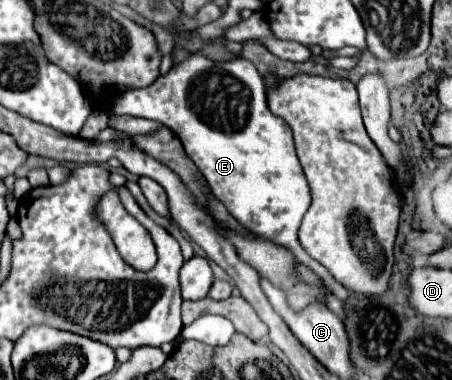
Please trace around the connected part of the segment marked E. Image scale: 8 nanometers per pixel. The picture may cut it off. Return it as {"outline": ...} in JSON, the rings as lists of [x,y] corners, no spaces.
{"outline":[[[190,55],[180,65],[172,67],[166,75],[158,77],[152,85],[124,93],[120,99],[116,99],[112,113],[154,119],[166,125],[170,131],[174,131],[176,137],[182,141],[186,155],[192,159],[192,163],[208,181],[212,193],[248,231],[268,241],[274,241],[276,245],[286,247],[290,253],[294,253],[294,257],[300,263],[306,263],[310,269],[314,269],[314,273],[322,277],[324,283],[340,301],[348,299],[348,290],[331,276],[330,271],[324,269],[324,265],[318,265],[318,261],[314,261],[298,241],[300,221],[310,207],[310,189],[302,173],[300,161],[296,157],[292,129],[288,127],[286,121],[270,113],[264,81],[250,61],[240,57],[234,63],[218,65],[206,57]]]}

